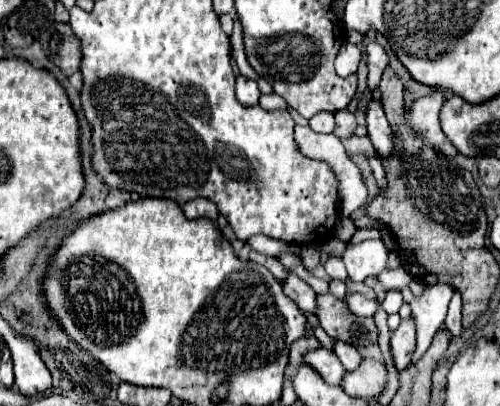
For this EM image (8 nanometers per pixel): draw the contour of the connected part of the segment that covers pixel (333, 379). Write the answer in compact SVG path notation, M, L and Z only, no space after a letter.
M320 346L318 350L312 350L312 352L304 354L302 362L308 364L310 368L314 368L324 378L324 382L328 382L332 386L338 386L342 382L344 368L342 368L340 360L334 358L332 350L326 350L324 346Z

